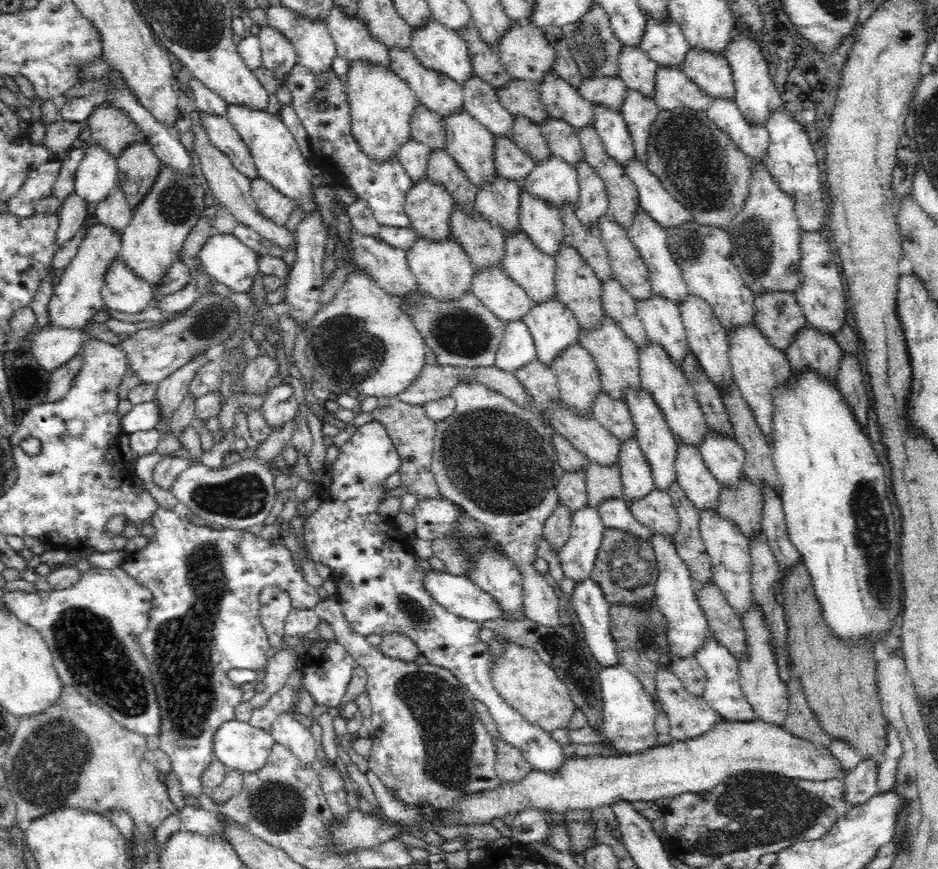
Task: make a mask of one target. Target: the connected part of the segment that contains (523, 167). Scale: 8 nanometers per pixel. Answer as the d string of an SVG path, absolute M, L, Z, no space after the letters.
M494 136L494 161L499 176L519 183L530 177L535 166L534 161L522 151L522 148L518 148L510 136Z

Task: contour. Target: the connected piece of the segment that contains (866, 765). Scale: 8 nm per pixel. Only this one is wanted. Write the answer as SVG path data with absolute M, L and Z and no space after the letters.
M861 760L852 772L842 778L845 786L843 790L844 800L855 807L878 794L878 775L879 764L876 764L875 760Z

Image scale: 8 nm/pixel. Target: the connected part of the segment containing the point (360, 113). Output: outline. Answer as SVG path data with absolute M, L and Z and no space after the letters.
M356 60L349 64L346 85L352 135L372 161L388 163L411 138L411 118L419 103L415 92L390 67Z

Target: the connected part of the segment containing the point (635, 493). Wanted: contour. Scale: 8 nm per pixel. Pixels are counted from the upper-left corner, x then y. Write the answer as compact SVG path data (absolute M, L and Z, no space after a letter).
M636 438L628 442L620 442L620 456L618 465L623 486L625 502L630 505L634 500L642 500L654 490L654 477L647 463L644 452Z

